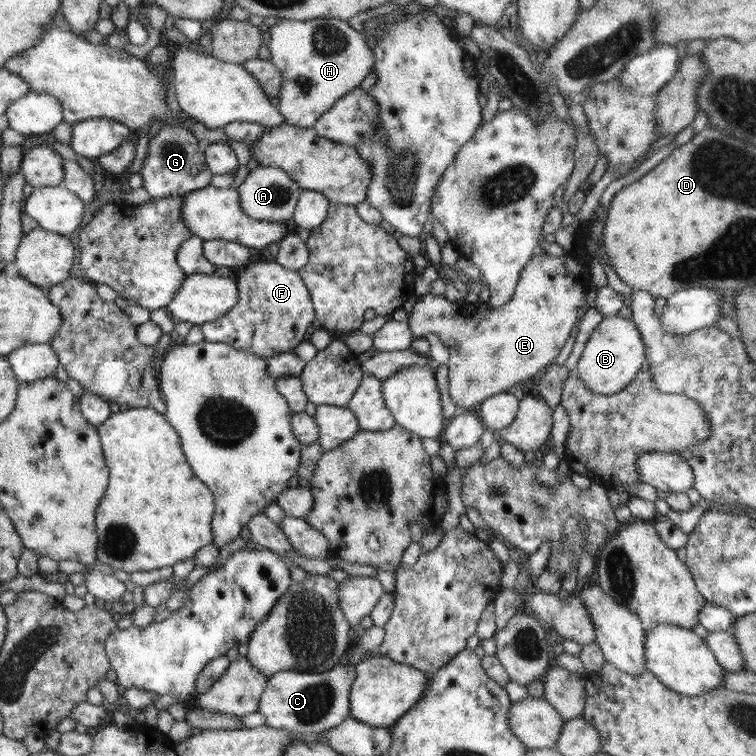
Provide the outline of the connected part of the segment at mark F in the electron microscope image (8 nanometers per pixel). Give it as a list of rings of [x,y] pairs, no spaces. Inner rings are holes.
[[[276,261],[250,262],[236,279],[238,304],[224,316],[200,326],[204,340],[230,344],[266,359],[292,351],[304,341],[308,327],[315,325],[316,320],[310,291],[297,271],[288,270]]]

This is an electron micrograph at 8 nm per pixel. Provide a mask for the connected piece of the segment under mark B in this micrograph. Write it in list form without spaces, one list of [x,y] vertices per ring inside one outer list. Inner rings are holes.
[[[614,315],[604,317],[596,330],[590,334],[578,360],[578,370],[575,374],[590,390],[601,395],[612,395],[624,390],[640,369],[647,365],[646,343],[637,325],[631,318]]]

